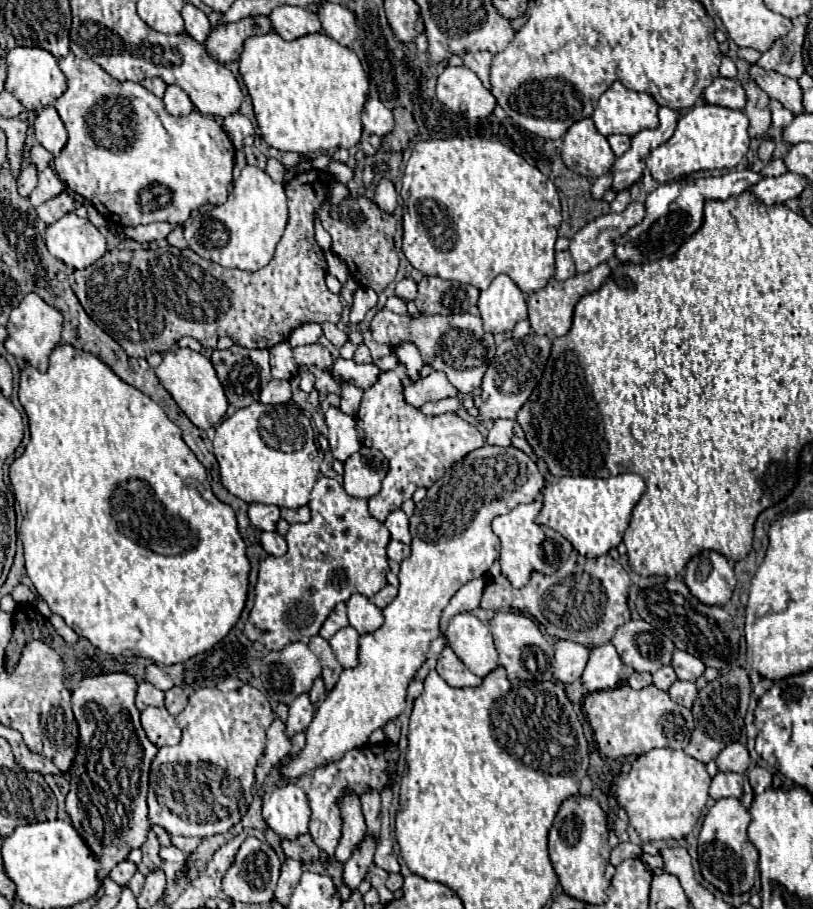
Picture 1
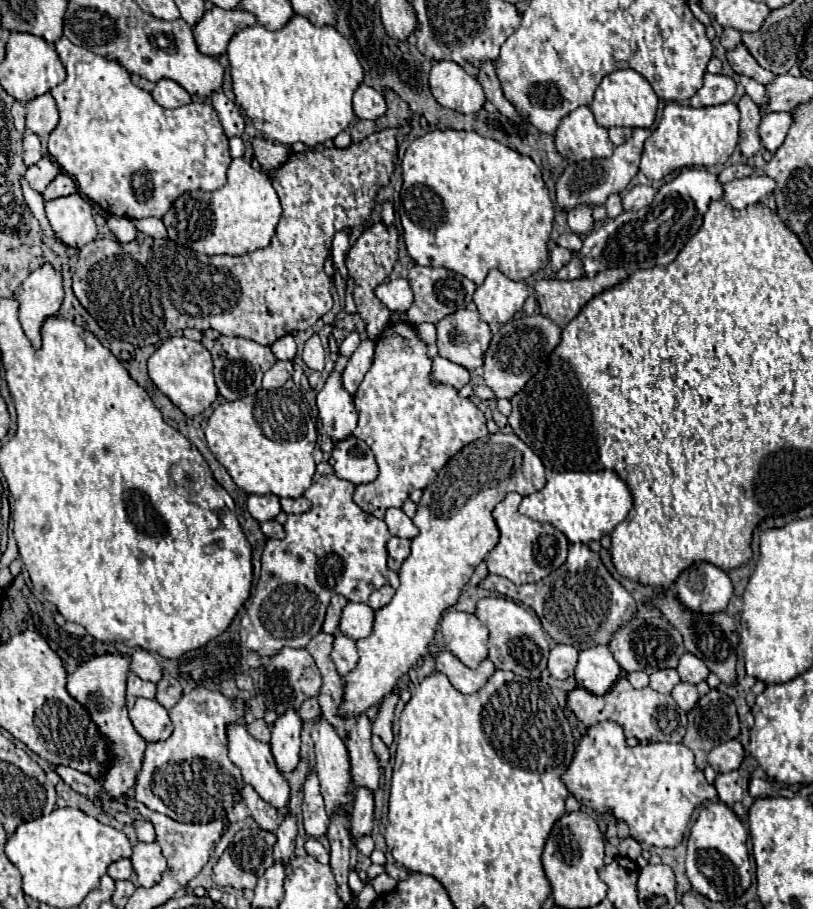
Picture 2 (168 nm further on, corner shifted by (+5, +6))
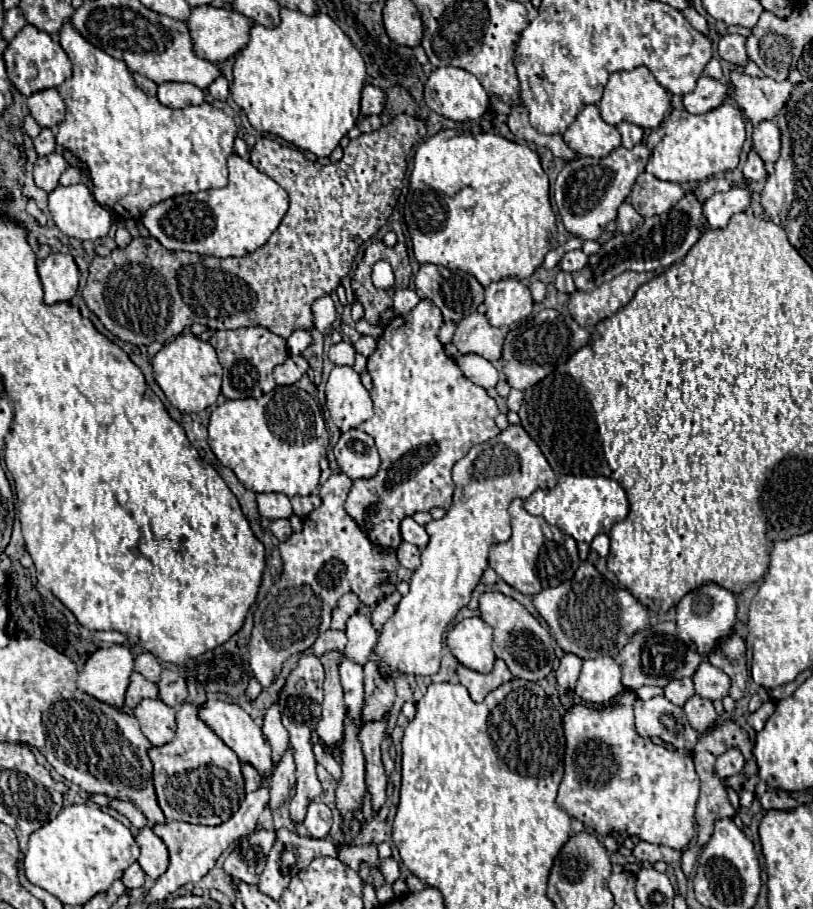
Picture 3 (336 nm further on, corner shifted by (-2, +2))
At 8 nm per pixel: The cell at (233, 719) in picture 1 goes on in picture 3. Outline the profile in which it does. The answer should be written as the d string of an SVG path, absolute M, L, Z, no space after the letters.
M180 704L176 710L176 738L160 748L150 748L148 756L154 766L154 788L164 816L168 816L168 820L218 826L240 806L244 798L244 778L238 756L200 720L198 710L198 704Z

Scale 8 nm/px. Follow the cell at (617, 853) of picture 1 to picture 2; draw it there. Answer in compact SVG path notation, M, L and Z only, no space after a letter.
M625 838L625 840L621 840L619 850L621 850L623 856L627 856L627 858L631 858L631 860L635 860L635 858L643 852L641 844L639 844L635 838Z

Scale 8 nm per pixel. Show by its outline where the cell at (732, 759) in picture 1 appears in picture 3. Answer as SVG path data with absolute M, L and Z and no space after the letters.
M730 748L728 752L724 752L718 760L716 760L716 766L714 766L714 772L720 780L726 780L734 774L738 774L742 768L744 768L746 760L742 756L742 752L738 748Z

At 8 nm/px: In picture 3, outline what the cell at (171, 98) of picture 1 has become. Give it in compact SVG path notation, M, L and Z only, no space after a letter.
M164 82L158 86L158 100L168 108L186 108L198 106L204 102L204 92L194 84Z

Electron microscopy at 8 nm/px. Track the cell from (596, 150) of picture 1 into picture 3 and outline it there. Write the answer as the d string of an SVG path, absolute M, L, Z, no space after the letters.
M586 106L570 128L564 132L564 142L578 154L590 158L604 158L620 146L620 134L616 126L606 124L600 118L596 106Z

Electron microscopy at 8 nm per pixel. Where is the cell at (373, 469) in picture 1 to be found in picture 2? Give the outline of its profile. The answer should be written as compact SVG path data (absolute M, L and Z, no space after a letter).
M355 436L335 442L333 458L335 458L333 468L337 478L349 480L355 486L373 482L377 478L377 462L373 460L373 452L363 440Z

